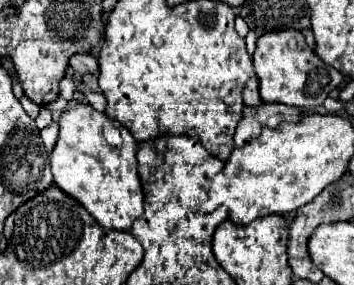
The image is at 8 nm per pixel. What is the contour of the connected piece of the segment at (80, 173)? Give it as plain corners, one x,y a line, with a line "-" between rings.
75,104
65,110
59,118
57,144
51,150
51,172
55,186
75,198
99,226
107,230
129,230
145,206
137,176
137,142
133,142
127,128
112,123
89,104

